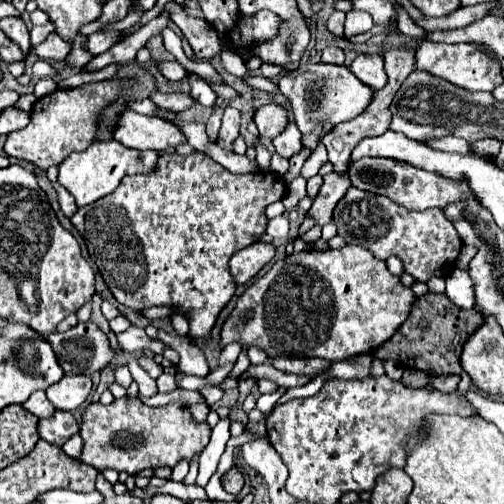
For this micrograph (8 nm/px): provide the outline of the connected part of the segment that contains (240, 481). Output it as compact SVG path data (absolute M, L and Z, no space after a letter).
M236 469L228 471L228 473L222 477L222 487L224 487L228 493L238 495L240 489L242 489L242 485L244 485L244 475L242 475L240 471L236 471Z

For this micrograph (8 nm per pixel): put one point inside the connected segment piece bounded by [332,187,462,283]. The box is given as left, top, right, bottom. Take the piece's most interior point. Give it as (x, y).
(426, 241)

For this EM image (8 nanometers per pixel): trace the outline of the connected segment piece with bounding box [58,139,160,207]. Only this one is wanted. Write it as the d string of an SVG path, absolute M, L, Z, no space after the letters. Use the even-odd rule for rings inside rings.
M94 141L86 151L80 153L70 153L62 163L60 163L60 171L58 171L58 183L62 187L66 187L74 199L78 207L90 205L94 201L98 201L100 197L106 197L110 193L114 193L120 185L120 181L126 175L136 175L136 173L152 173L156 169L158 163L158 153L154 151L138 151L138 149L130 149L126 145L122 145L120 141Z

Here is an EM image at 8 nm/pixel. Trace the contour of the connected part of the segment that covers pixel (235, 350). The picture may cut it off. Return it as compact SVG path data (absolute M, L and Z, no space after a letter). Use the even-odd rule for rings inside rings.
M234 343L226 345L226 347L222 349L222 357L218 359L218 365L224 367L224 365L228 365L228 363L236 363L240 353L242 353L242 347L240 347L240 345L234 345Z

